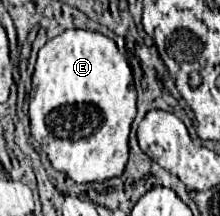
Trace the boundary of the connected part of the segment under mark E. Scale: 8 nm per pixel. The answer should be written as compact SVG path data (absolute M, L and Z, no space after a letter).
M69 29L49 39L41 49L33 71L33 89L29 93L31 135L47 153L57 171L67 173L75 183L105 181L121 175L129 157L129 129L137 113L135 85L127 59L117 51L113 39L83 29Z

